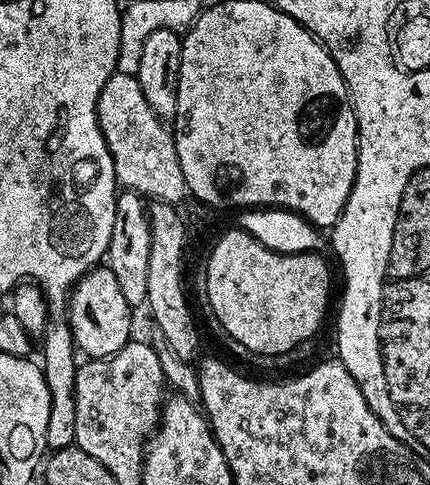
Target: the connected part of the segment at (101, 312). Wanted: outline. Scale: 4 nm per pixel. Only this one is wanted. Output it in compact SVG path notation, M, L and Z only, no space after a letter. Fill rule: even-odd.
M98 265L91 271L85 272L76 283L73 284L67 295L67 322L69 330L73 333L73 342L82 356L90 359L106 359L108 355L114 355L119 349L123 349L125 343L130 342L134 334L133 315L127 297L119 290L119 281L115 281L115 273L111 273L108 265Z

